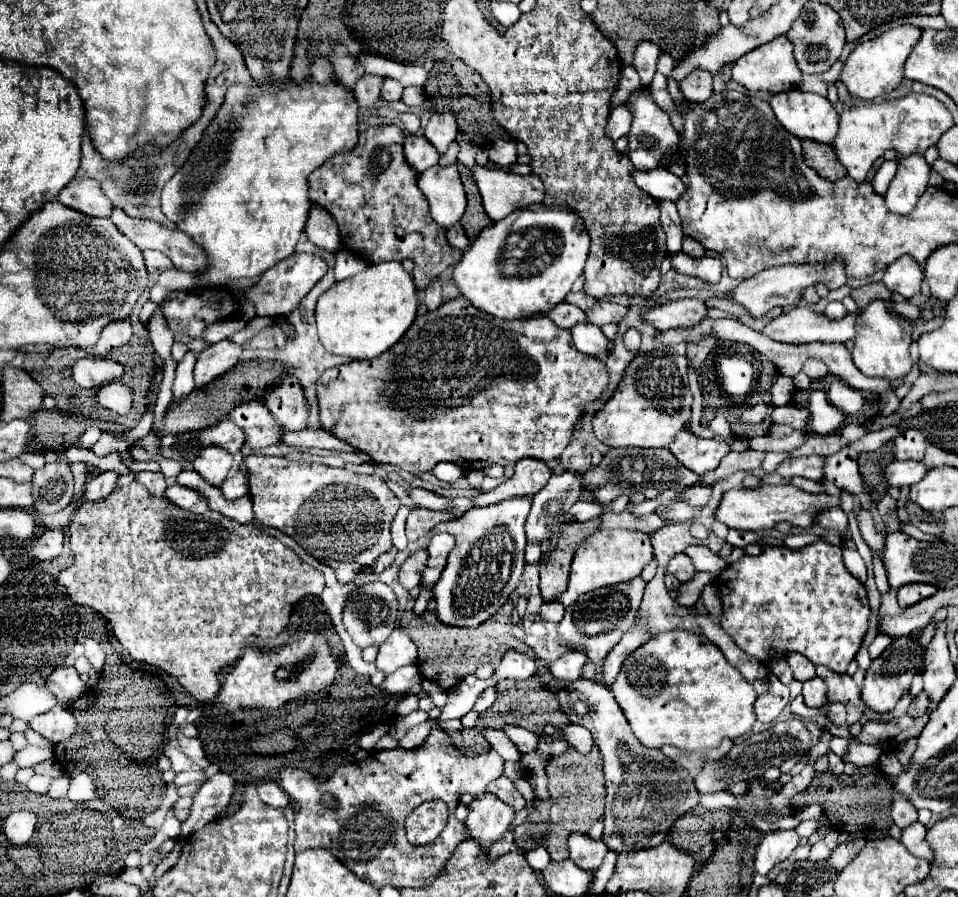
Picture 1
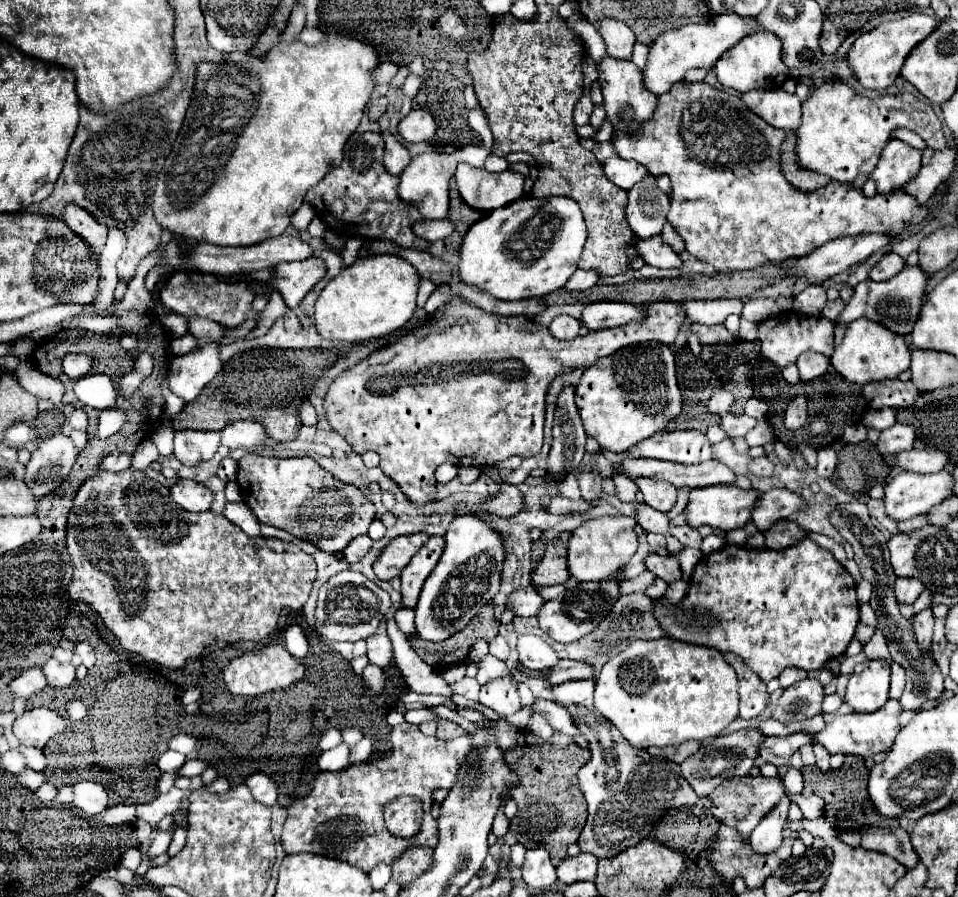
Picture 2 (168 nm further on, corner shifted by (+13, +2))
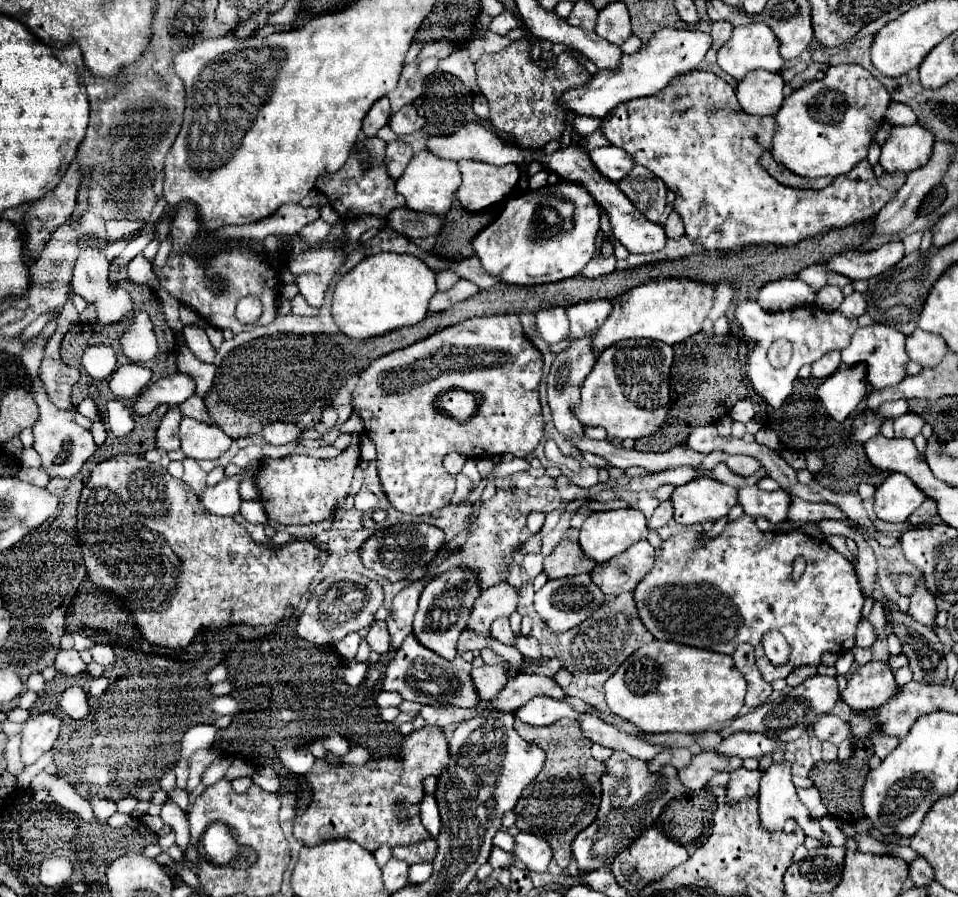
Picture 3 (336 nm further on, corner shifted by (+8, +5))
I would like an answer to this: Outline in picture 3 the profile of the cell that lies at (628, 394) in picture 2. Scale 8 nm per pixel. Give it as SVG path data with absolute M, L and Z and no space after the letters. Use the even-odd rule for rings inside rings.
M622 340L612 344L598 356L596 366L586 376L586 380L580 386L580 404L574 406L574 416L586 424L586 426L602 426L610 436L616 436L620 440L632 438L644 438L648 434L654 434L664 420L668 418L670 410L670 366L672 366L672 346L658 340Z

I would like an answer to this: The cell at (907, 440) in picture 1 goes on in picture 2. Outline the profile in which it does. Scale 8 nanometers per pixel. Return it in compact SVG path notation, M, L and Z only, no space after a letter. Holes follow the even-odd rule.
M899 425L881 431L881 437L877 441L877 449L881 455L895 455L899 451L911 451L915 443L915 431L911 425Z

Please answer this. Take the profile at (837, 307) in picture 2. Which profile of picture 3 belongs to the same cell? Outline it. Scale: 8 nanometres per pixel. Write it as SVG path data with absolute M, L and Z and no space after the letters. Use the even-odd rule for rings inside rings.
M854 292L852 296L844 298L842 306L838 308L844 316L850 316L850 318L858 318L862 314L866 314L866 298L862 292Z

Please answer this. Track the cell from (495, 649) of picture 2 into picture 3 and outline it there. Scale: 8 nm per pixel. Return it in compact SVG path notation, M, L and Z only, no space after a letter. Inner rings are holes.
M496 618L494 624L492 624L492 636L496 640L500 640L502 644L510 646L514 642L514 632L510 630L510 622L508 618Z

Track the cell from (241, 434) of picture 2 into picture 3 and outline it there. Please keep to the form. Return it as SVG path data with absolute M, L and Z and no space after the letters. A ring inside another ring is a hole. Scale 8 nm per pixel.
M268 424L262 430L262 436L266 438L266 442L270 444L288 444L288 442L296 442L302 436L302 428L298 428L296 424Z

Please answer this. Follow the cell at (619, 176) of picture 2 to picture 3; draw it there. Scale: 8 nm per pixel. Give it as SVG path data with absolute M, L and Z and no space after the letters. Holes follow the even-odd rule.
M614 146L590 150L588 156L594 162L596 170L612 182L622 180L626 172L630 172L630 168L634 166L634 160L630 160L630 156L626 156L624 152L620 152L620 148L614 148Z

